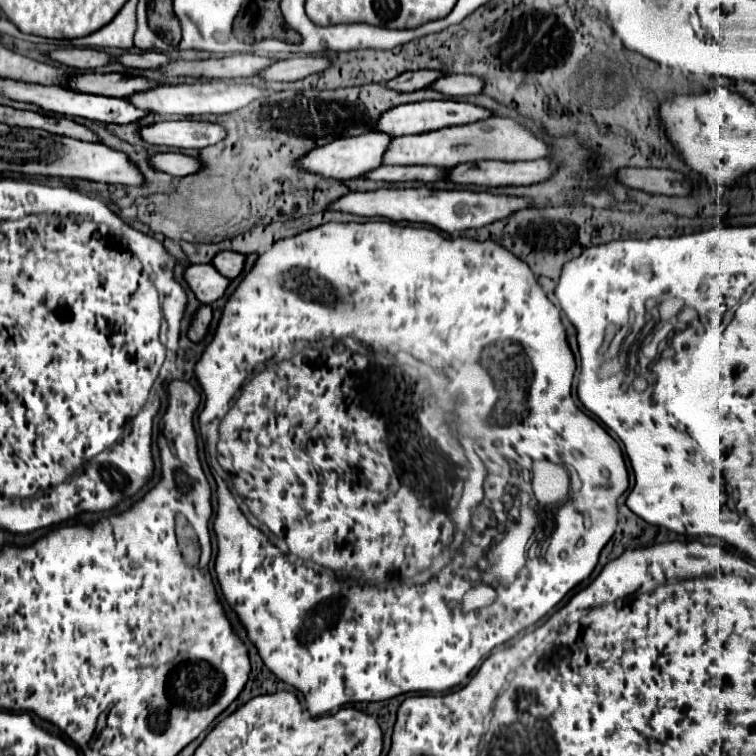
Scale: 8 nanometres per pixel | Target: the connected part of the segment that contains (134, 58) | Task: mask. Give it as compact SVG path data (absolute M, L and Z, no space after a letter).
M141 52L141 54L123 54L121 58L115 58L117 62L129 66L129 68L159 68L165 64L171 64L175 58L161 54L161 52Z

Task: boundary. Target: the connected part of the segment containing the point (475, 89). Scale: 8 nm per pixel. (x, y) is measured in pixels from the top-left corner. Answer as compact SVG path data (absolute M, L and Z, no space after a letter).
M449 74L433 82L429 88L439 90L445 96L467 96L467 94L481 94L483 92L483 80L477 76L457 76Z

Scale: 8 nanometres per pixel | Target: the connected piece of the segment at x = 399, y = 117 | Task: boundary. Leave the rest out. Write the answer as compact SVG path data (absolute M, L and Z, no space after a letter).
M431 100L431 102L415 102L415 104L403 104L393 110L387 110L375 130L385 132L389 136L407 136L407 134L425 134L433 130L441 130L447 126L463 126L463 124L473 124L479 122L481 118L491 118L493 112L487 108L481 108L477 104L469 102L457 102L457 100Z

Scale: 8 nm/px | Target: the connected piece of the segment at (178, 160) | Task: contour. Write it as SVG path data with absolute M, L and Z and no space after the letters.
M181 152L155 154L155 156L151 156L151 164L155 170L173 174L177 178L195 174L195 170L199 170L199 158L191 158L191 156L181 154Z

